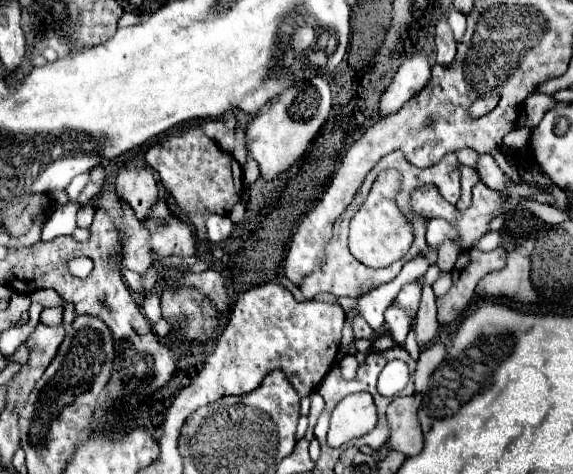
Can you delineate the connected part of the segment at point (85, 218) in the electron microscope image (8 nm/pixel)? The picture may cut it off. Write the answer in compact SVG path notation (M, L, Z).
M93 204L81 206L81 210L77 212L77 226L79 228L89 228L91 222L93 222L93 214L95 214L95 206Z

